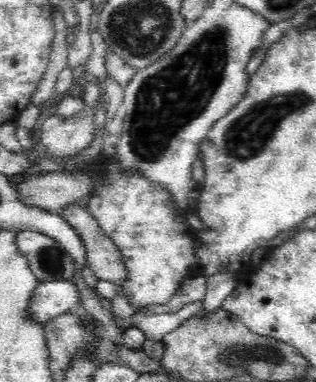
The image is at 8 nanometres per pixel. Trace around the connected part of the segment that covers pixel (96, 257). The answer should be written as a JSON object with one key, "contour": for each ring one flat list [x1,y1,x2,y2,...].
{"contour":[[70,203,61,210,64,217,80,235,86,249,86,266,98,280,108,280,120,286,129,274,124,259,114,241,101,229,98,221,80,203]]}

